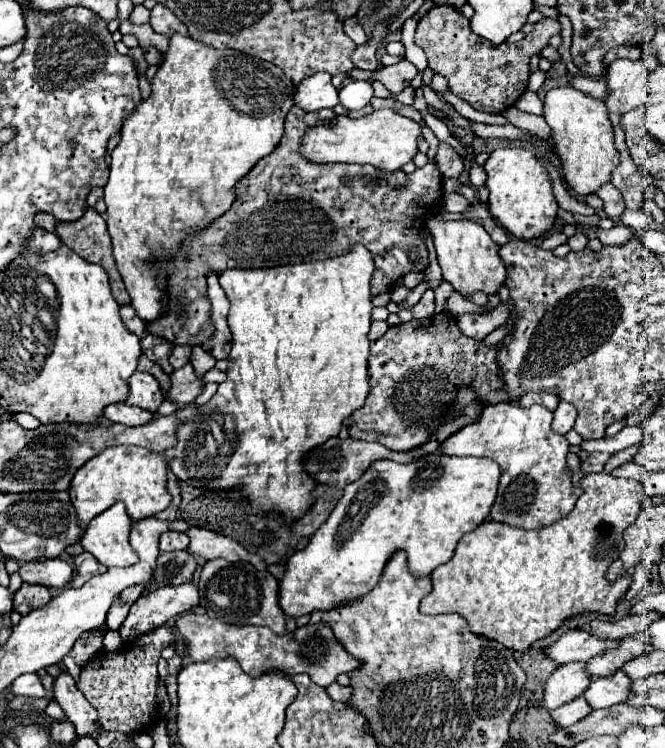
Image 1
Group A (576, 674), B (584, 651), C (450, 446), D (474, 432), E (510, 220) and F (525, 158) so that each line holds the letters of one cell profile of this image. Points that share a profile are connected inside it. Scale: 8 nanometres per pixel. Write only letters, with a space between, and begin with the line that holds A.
A
B
C D
E F

